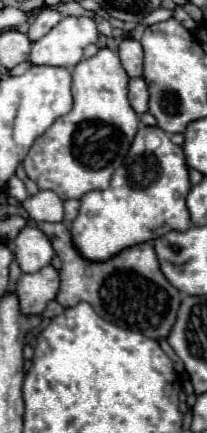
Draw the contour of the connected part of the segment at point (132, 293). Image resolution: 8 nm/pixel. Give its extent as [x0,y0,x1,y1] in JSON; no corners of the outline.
[39,223,181,339]

